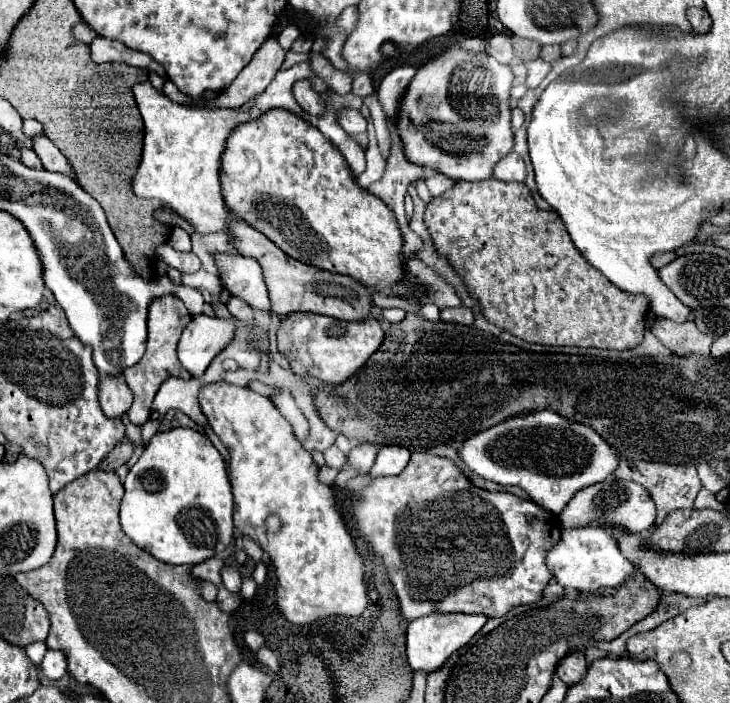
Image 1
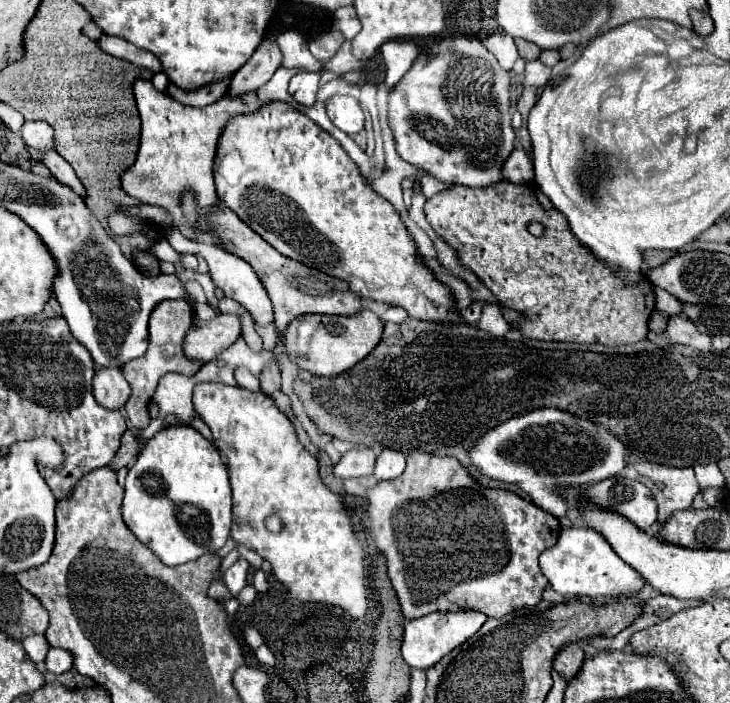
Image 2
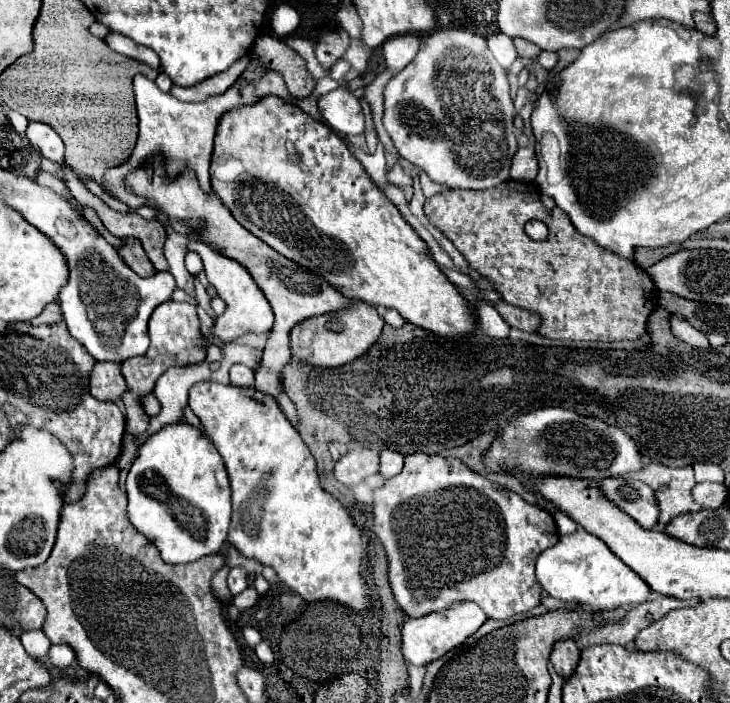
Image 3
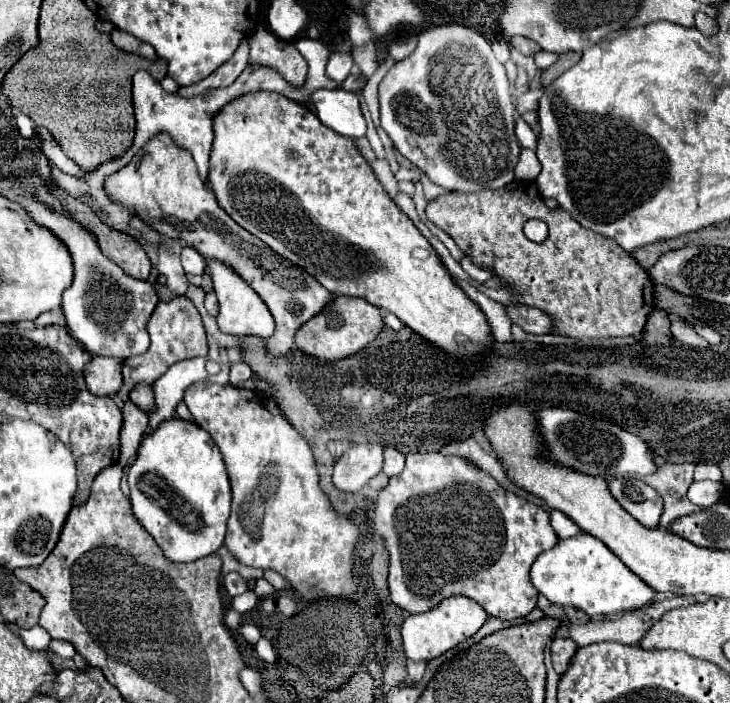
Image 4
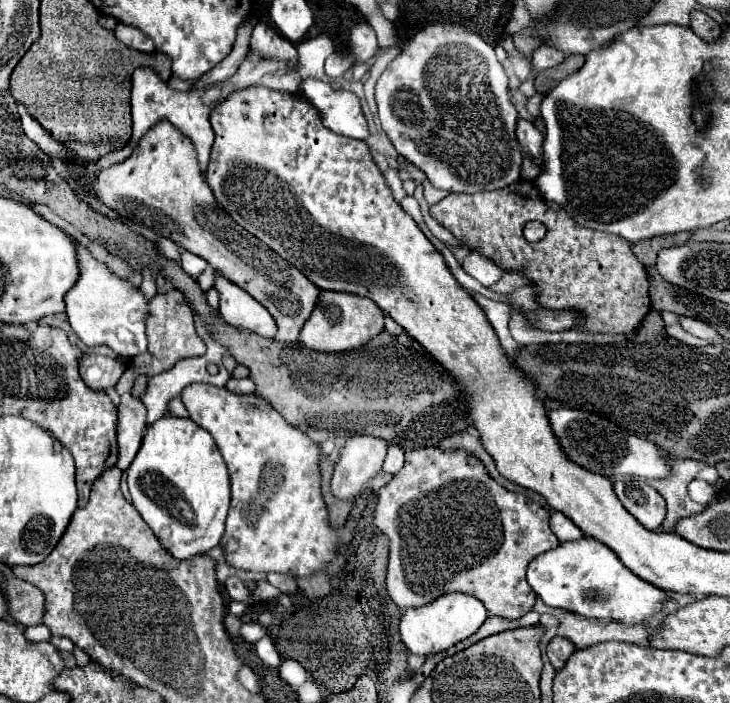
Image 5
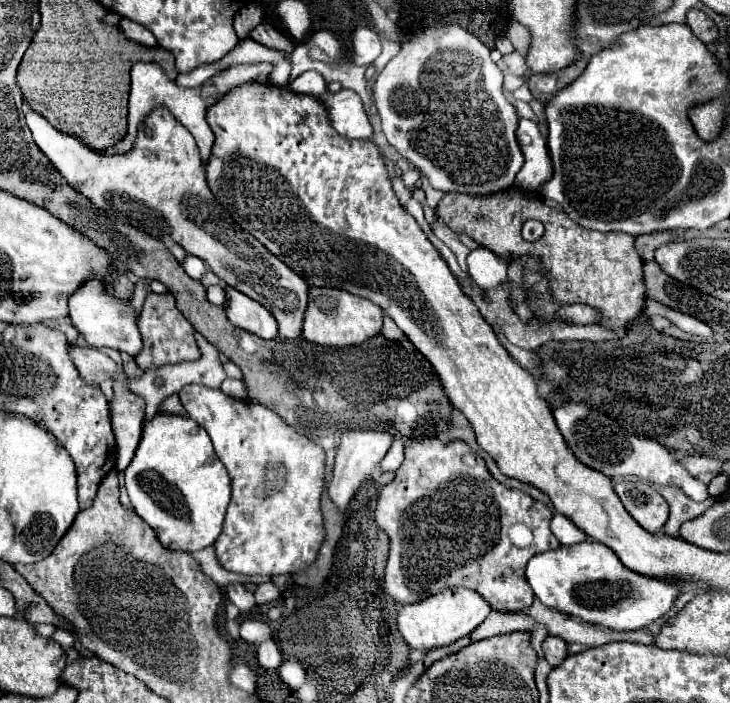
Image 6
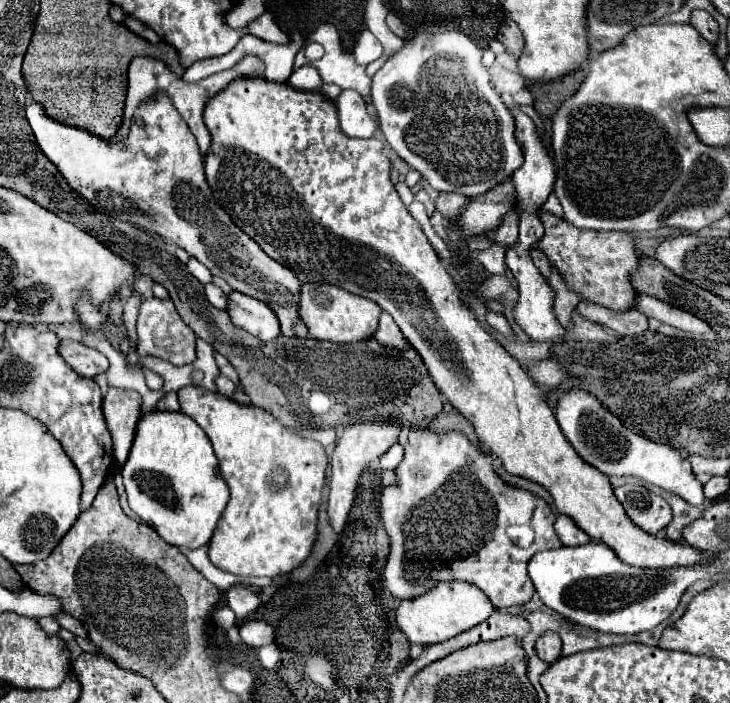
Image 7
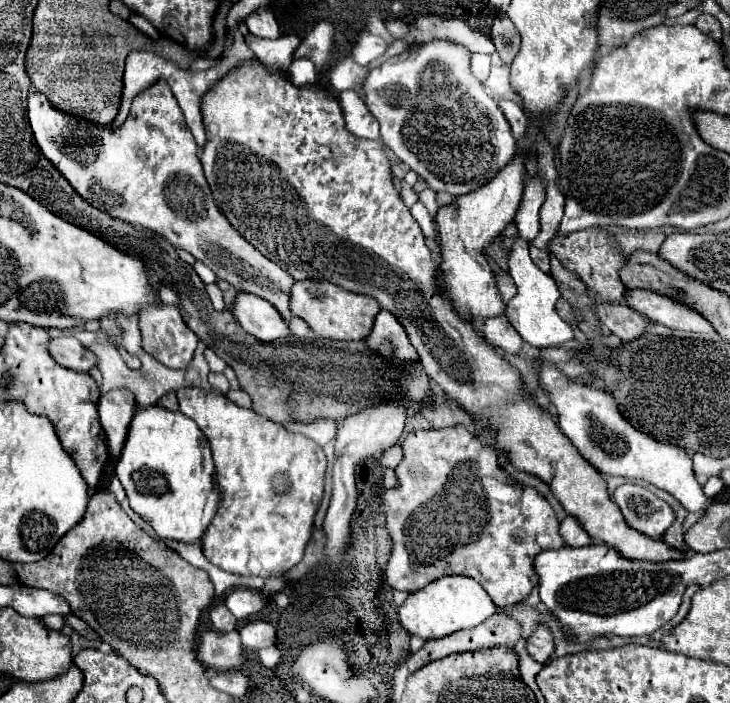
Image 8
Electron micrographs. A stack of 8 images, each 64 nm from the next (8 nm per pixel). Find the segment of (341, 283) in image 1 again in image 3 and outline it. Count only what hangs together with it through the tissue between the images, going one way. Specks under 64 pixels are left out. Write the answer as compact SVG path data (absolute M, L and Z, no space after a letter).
M156 156L154 162L148 166L138 166L134 168L126 178L124 186L128 192L152 200L156 206L156 222L160 222L164 228L172 228L178 234L194 236L200 242L208 244L212 250L218 250L218 254L224 254L226 258L238 262L248 270L256 286L264 292L266 300L270 302L276 324L266 340L264 346L264 356L262 356L262 366L256 370L256 384L254 388L268 394L268 396L278 396L282 392L280 384L280 370L282 366L290 360L290 330L312 316L334 312L340 308L346 308L350 304L348 298L344 298L338 290L334 290L328 282L312 274L310 270L294 264L292 260L284 258L276 250L272 250L268 244L264 244L260 238L250 234L244 226L240 226L234 216L222 206L218 196L214 192L204 192L198 184L198 178L190 168L184 170L184 174L178 174L176 178L168 178L166 174L166 164L162 156Z

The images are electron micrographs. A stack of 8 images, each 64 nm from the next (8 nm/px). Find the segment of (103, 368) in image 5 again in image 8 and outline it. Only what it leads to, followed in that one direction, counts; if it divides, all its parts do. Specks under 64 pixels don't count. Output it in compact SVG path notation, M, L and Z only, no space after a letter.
M50 338L48 342L48 352L50 356L64 368L70 370L82 370L88 372L90 368L96 366L96 356L86 350L76 338Z

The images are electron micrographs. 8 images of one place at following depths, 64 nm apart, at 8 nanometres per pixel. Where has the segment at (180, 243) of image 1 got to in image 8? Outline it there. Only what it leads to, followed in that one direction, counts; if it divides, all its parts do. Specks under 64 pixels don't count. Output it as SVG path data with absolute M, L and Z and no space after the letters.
M238 294L232 314L248 334L262 342L292 336L290 324L280 316L280 312L270 302L254 294Z

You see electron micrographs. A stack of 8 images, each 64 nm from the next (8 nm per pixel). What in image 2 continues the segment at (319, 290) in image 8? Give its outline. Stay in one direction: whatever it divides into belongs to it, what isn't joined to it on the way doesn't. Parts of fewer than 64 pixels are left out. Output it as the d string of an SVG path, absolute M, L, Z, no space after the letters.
M360 310L352 316L302 316L296 318L288 330L284 332L284 346L288 358L298 364L302 370L308 370L318 376L340 374L340 370L348 370L358 364L370 350L380 342L382 336L382 320L370 312Z

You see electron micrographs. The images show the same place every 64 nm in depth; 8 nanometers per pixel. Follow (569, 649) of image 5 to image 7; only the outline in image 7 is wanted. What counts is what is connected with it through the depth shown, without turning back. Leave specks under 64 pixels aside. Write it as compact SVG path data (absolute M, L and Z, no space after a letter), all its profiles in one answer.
M544 632L536 640L536 654L548 664L552 664L560 656L560 648L562 648L562 640L556 632Z

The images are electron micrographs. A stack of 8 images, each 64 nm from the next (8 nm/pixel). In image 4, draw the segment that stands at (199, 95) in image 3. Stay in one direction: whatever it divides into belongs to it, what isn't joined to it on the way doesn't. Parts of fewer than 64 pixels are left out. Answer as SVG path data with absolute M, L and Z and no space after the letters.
M242 38L240 46L236 48L236 54L228 62L224 62L218 70L214 70L208 78L200 80L198 84L188 86L188 88L180 88L178 94L182 94L182 96L194 96L194 94L202 94L202 92L206 92L210 88L228 86L228 84L232 84L238 78L240 70L246 68L246 64L248 64L248 40Z

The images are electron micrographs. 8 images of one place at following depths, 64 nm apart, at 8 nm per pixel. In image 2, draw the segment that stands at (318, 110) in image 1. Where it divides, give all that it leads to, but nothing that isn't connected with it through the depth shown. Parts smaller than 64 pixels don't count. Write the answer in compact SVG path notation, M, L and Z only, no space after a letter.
M296 74L290 78L290 94L296 102L310 106L314 102L314 96L318 92L318 78L320 74Z

